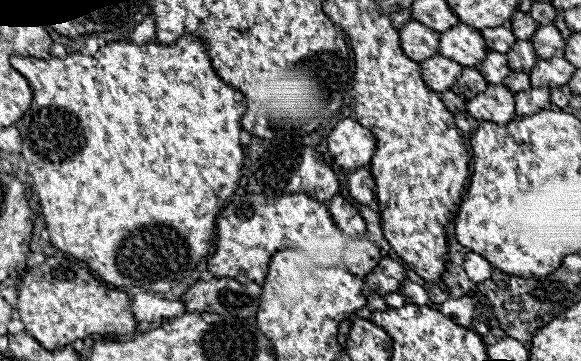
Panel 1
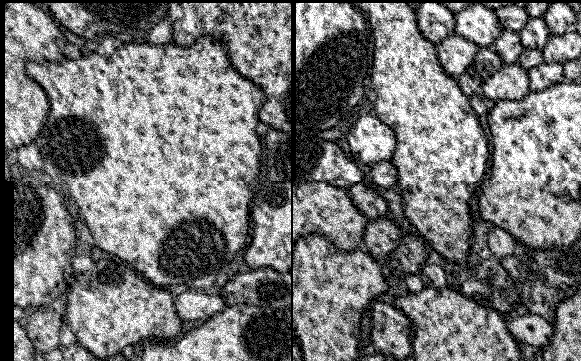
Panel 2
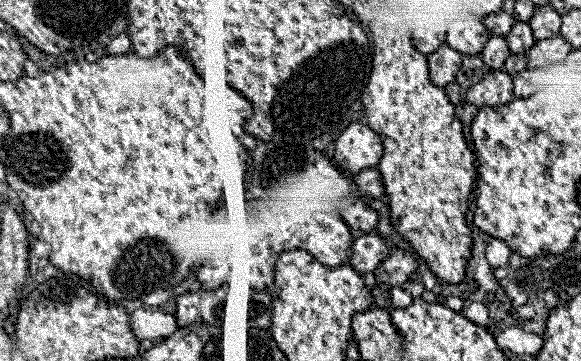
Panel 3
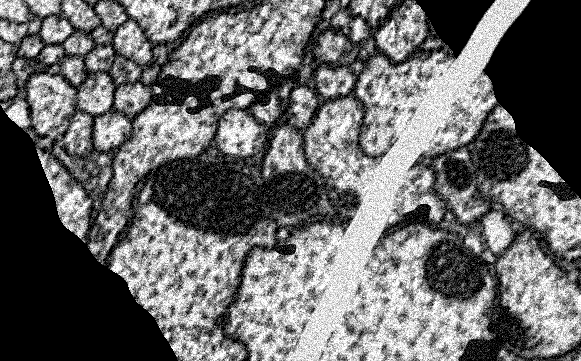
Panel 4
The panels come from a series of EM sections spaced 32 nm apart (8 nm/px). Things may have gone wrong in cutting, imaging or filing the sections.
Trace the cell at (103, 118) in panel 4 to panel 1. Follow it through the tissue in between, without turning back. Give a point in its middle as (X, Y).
(419, 42)

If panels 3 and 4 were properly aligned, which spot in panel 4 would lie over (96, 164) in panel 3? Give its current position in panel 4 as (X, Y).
(382, 358)

